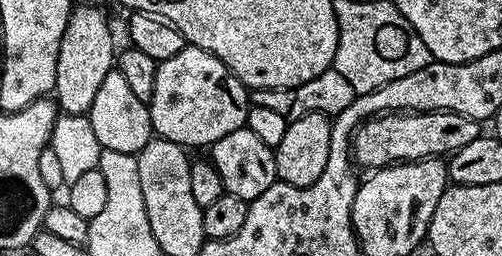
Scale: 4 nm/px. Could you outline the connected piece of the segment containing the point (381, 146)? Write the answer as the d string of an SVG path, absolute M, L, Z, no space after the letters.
M435 109L427 113L390 111L370 117L358 125L353 135L351 152L354 162L362 170L376 171L399 161L418 161L424 157L444 158L459 151L459 147L467 147L467 143L473 142L482 133L482 122L446 109Z

